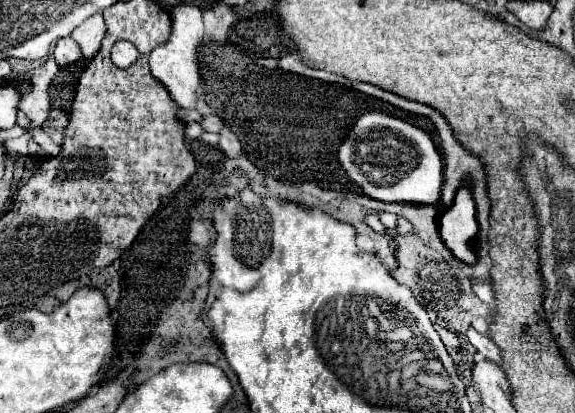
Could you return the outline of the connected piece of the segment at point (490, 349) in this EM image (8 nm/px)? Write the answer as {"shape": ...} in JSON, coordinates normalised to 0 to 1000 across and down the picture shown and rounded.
{"shape":[[[816,794],[812,799],[812,818],[816,818],[816,828],[823,833],[823,843],[840,862],[840,867],[850,867],[850,872],[857,872],[857,877],[871,877],[871,852],[868,852],[868,843],[847,818],[847,814],[840,814],[840,809],[833,809],[826,794]]]}

